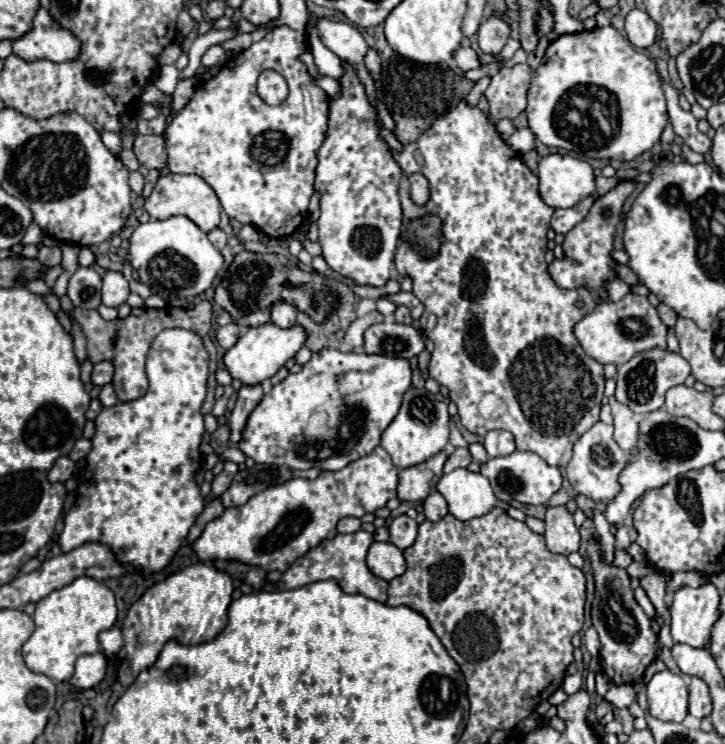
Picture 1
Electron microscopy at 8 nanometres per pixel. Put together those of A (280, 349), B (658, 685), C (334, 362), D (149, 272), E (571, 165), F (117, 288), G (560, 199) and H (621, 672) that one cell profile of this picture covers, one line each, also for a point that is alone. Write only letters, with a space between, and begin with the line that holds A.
A
B
C
D
E G
F
H

